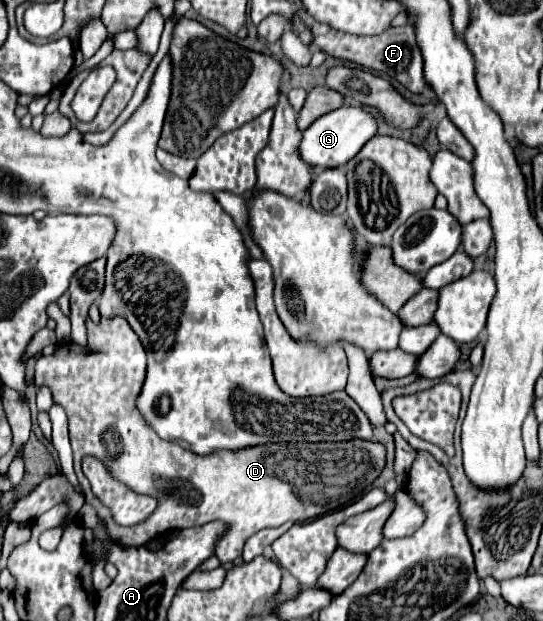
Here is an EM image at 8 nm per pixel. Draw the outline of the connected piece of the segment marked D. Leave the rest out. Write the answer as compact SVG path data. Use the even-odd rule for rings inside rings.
M103 318L101 324L93 324L91 320L87 320L87 332L89 332L89 346L87 346L87 350L85 350L85 348L81 350L81 346L77 346L77 344L65 344L65 346L61 346L55 354L51 354L51 356L43 356L43 354L37 356L37 360L35 360L35 384L37 384L37 386L41 386L41 384L49 386L51 392L53 392L53 402L57 402L57 404L61 404L61 406L65 408L67 418L69 418L69 438L71 438L71 448L73 448L75 474L77 474L79 484L81 484L81 488L83 488L85 502L91 504L91 506L95 506L97 516L105 518L107 536L109 536L113 542L121 544L121 546L139 548L139 546L145 546L147 542L151 542L153 538L161 536L161 534L165 534L165 532L171 532L173 528L189 528L189 526L201 526L201 524L211 522L211 520L223 520L223 522L229 524L229 530L227 530L227 534L223 536L223 540L219 540L215 554L217 554L217 558L221 560L221 564L231 564L231 562L235 562L235 560L241 558L241 552L243 552L243 546L245 546L247 538L251 538L253 534L257 534L257 532L263 530L263 528L277 528L277 526L285 524L287 520L291 520L291 522L315 520L315 518L319 518L319 516L323 516L323 514L329 514L329 512L333 512L333 510L337 510L337 508L349 506L349 502L355 502L357 498L361 498L361 496L367 492L367 488L371 488L371 484L379 478L379 474L381 474L381 470L383 470L383 466L385 466L385 454L387 454L387 452L385 452L385 446L379 444L379 442L373 442L373 440L319 442L319 444L309 444L309 442L307 442L307 444L263 444L263 446L245 448L245 450L237 450L237 452L213 452L213 454L209 454L209 456L197 456L195 452L185 450L185 448L181 448L179 444L165 442L165 440L161 440L161 438L145 424L145 420L141 418L139 410L135 408L135 398L139 396L137 392L141 392L141 384L143 384L143 380L145 380L145 350L143 350L143 346L141 346L137 334L129 328L129 324L127 324L125 318L113 318L113 320ZM85 456L95 456L95 458L99 458L99 460L109 468L111 476L115 476L117 480L121 480L121 484L125 484L125 486L131 488L133 492L147 494L147 496L155 496L161 504L157 506L157 510L153 512L153 516L151 516L145 524L139 524L139 526L133 526L133 528L121 528L121 526L117 526L111 518L107 518L107 510L103 510L103 506L99 504L99 500L95 498L95 494L89 490L89 482L87 482L85 474L79 474L79 472L81 472L79 468L81 468L81 462L83 462Z

